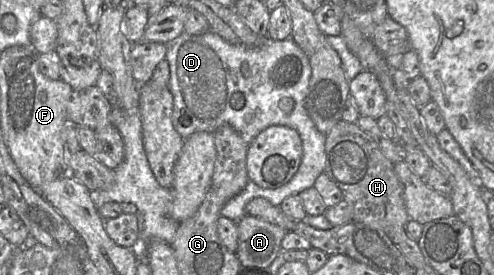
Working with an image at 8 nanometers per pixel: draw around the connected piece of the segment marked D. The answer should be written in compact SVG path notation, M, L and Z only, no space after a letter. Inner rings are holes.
M211 30L200 35L184 31L166 43L165 58L170 69L168 86L173 96L172 123L184 139L199 131L214 133L226 124L240 133L247 143L271 125L291 127L301 138L302 159L294 176L275 189L263 188L249 180L245 188L221 209L221 215L233 221L246 215L245 207L253 198L263 197L279 207L288 196L313 187L326 165L325 135L317 129L305 106L312 73L309 56L291 37L283 40L274 40L268 35L262 37L262 46L250 48L231 44ZM284 97L294 101L291 112L278 107L279 100Z

